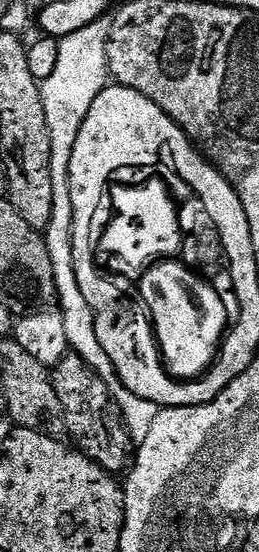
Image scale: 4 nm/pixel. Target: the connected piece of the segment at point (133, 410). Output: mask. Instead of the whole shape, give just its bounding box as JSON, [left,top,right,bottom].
[40,19,159,443]

